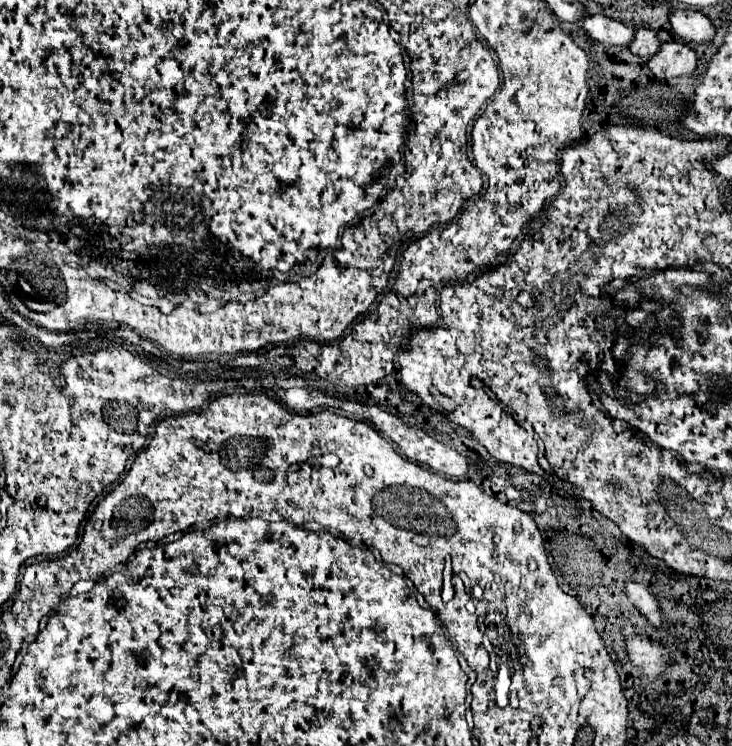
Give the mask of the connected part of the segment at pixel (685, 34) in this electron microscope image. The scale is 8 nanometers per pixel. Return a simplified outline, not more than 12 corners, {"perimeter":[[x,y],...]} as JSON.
{"perimeter":[[670,10],[672,30],[684,42],[706,42],[712,22],[698,10]]}

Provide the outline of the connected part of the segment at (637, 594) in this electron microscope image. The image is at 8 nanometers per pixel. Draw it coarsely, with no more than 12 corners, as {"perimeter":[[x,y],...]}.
{"perimeter":[[626,582],[626,596],[654,624],[660,626],[656,596],[636,582]]}

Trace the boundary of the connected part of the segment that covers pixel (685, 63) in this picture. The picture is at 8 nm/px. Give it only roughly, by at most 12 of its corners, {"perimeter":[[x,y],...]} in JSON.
{"perimeter":[[666,42],[648,68],[660,80],[688,76],[696,54]]}

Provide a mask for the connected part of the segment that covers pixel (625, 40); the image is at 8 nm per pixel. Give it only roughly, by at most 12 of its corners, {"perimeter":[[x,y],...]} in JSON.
{"perimeter":[[604,14],[582,18],[590,38],[628,46],[634,30]]}

